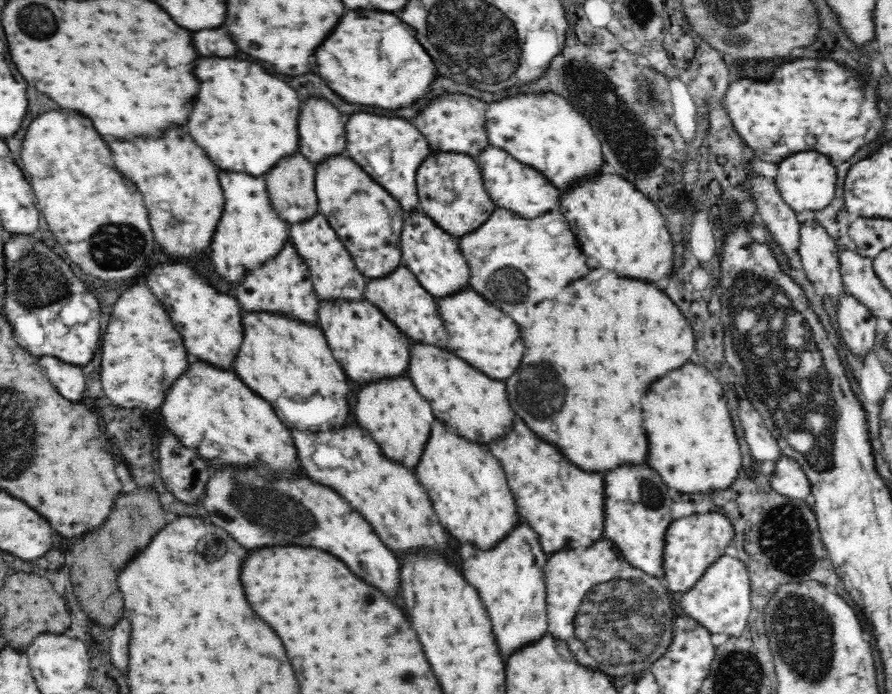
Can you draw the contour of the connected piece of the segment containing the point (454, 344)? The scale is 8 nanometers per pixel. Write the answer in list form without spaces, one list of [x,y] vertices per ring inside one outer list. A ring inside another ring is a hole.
[[[472,290],[436,299],[436,303],[440,318],[448,330],[448,348],[456,356],[464,358],[474,368],[480,368],[492,380],[506,380],[516,372],[524,354],[524,344],[514,320],[504,316]]]

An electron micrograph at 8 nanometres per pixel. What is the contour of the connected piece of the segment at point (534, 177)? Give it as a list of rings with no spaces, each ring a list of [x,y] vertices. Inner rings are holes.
[[[489,146],[476,158],[484,188],[496,208],[518,214],[520,218],[536,218],[544,212],[554,210],[560,204],[560,192],[546,180],[546,177],[536,169],[516,160],[509,152],[500,148]]]

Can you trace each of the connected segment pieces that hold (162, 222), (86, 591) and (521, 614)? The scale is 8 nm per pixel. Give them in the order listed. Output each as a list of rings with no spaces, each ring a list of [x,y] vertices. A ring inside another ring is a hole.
[[[170,128],[160,140],[114,142],[110,148],[118,170],[144,194],[160,250],[176,258],[176,262],[194,262],[204,252],[211,251],[209,246],[225,207],[224,194],[216,166],[192,140],[186,128]]]
[[[144,488],[134,490],[132,494],[118,496],[114,504],[122,504],[122,506],[118,506],[116,512],[112,508],[106,522],[98,530],[92,530],[86,536],[82,536],[72,548],[74,566],[70,568],[70,582],[81,608],[98,624],[114,626],[122,618],[125,602],[117,585],[119,572],[168,522],[158,496],[159,493],[150,494],[150,490],[144,490]],[[110,522],[116,522],[116,524],[110,524]]]
[[[526,524],[516,528],[498,546],[482,552],[468,544],[460,546],[460,568],[468,584],[478,591],[488,616],[492,620],[492,630],[502,656],[510,656],[520,648],[540,640],[548,632],[546,585],[544,567],[548,562],[532,532]]]

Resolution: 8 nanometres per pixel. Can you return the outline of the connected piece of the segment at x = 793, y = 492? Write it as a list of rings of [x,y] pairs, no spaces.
[[[783,455],[775,463],[775,472],[770,477],[776,492],[790,498],[806,498],[811,493],[809,478],[796,459]]]

